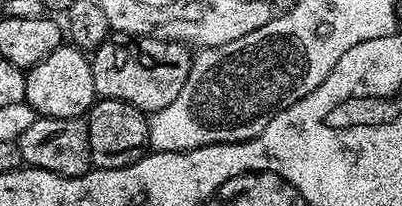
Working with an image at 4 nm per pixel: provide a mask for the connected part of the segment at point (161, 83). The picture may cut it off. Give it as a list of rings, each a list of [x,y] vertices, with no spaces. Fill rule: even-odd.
[[[115,32],[113,34],[112,39],[109,39],[98,49],[93,50],[92,60],[90,62],[90,66],[92,67],[92,83],[94,84],[95,94],[99,98],[102,99],[116,99],[117,101],[123,101],[124,103],[128,103],[132,107],[136,107],[137,109],[142,110],[143,113],[147,115],[153,115],[155,113],[159,113],[161,109],[164,107],[168,107],[168,103],[172,103],[172,99],[176,99],[176,95],[180,95],[180,91],[184,87],[184,83],[188,79],[188,75],[190,74],[190,63],[192,60],[192,53],[189,48],[183,42],[180,41],[165,41],[162,37],[135,37],[129,33],[119,33]]]

